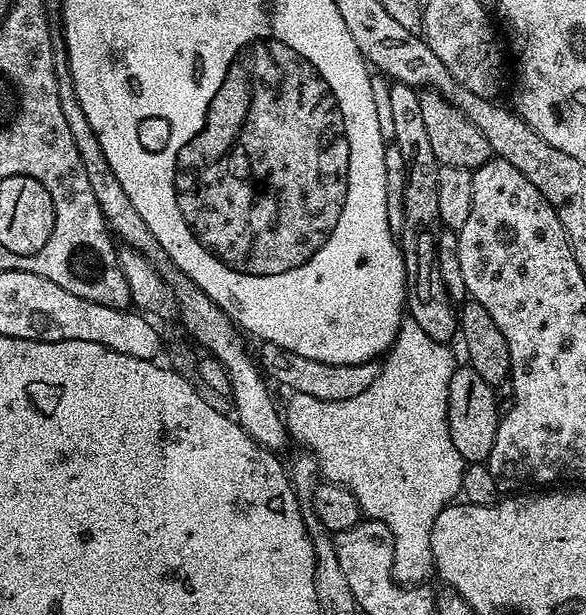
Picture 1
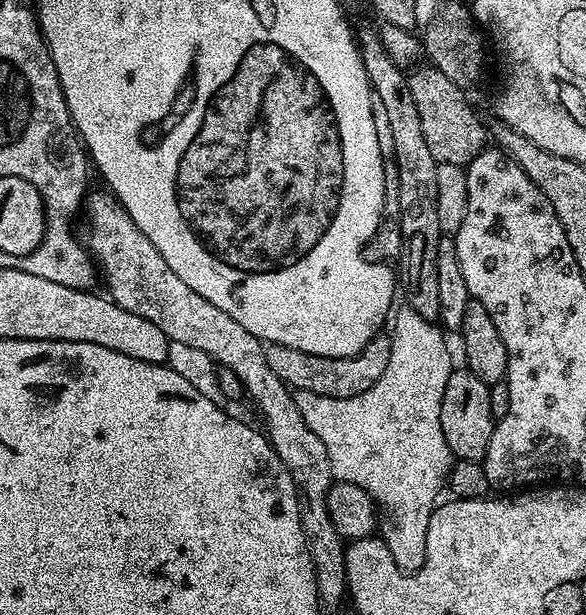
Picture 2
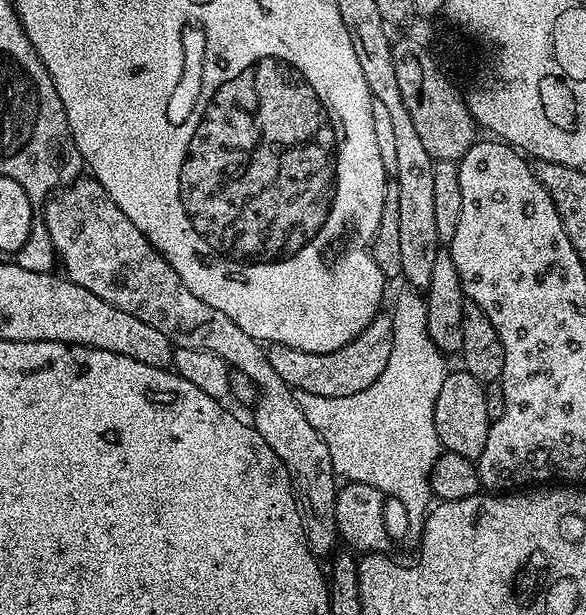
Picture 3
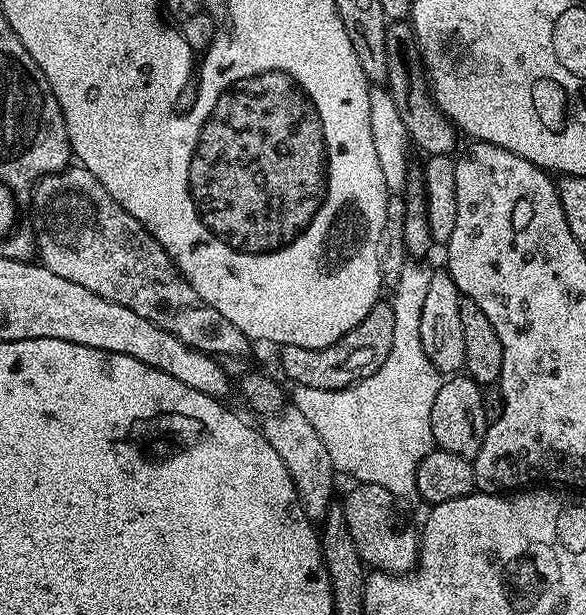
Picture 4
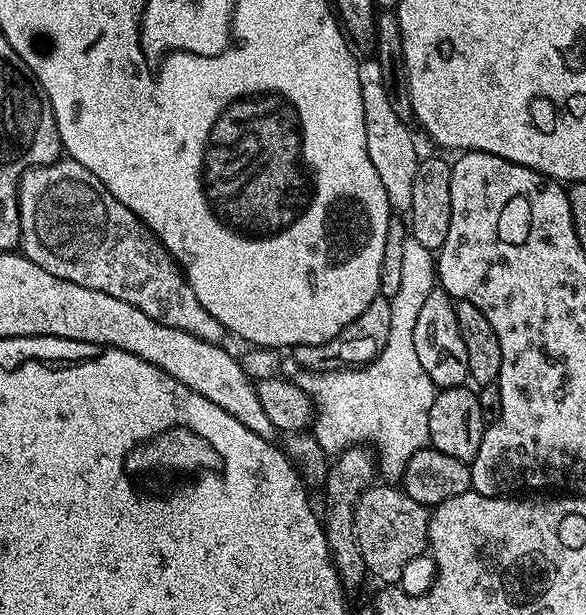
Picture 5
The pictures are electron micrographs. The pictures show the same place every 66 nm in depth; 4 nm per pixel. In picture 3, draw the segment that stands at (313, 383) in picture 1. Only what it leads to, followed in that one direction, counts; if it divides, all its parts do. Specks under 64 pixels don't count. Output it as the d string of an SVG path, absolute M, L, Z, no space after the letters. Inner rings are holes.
M377 314L372 324L358 334L346 346L333 352L307 352L285 344L268 344L266 351L270 358L270 366L278 373L278 378L286 382L294 390L306 390L306 394L318 394L322 398L346 398L350 394L358 394L358 390L366 390L386 370L386 362L390 362L390 346L394 346L394 326L388 314Z

